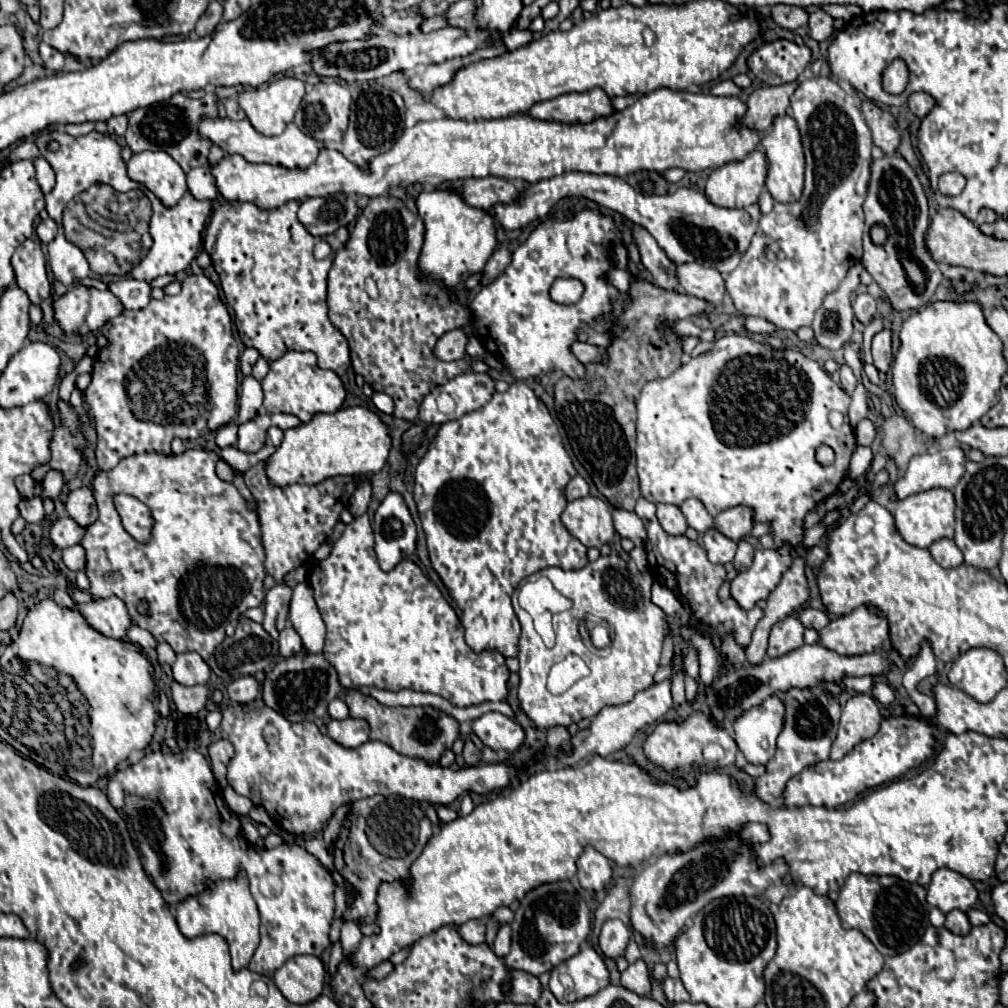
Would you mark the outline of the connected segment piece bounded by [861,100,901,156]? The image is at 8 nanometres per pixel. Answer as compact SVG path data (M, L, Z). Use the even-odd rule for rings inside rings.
M863 100L861 112L863 112L867 126L873 132L875 146L879 146L887 156L891 156L901 144L901 134L897 132L897 122L893 114L889 110L881 110L871 100Z

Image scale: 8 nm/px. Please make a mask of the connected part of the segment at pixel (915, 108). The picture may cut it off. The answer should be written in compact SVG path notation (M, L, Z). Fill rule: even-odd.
M913 92L909 96L909 108L915 116L925 118L933 108L935 108L935 98L927 92Z

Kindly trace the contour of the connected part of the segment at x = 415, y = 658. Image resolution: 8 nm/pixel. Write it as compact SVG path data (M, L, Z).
M367 514L357 516L355 522L347 524L343 536L333 542L329 558L311 568L307 582L315 592L317 608L327 626L323 654L337 668L343 686L373 686L383 690L409 688L417 692L433 692L447 698L455 706L471 706L485 700L507 700L509 668L505 666L503 654L495 650L475 652L467 646L455 610L415 562L403 560L397 564L397 568L393 568L393 572L383 572L379 568L373 530Z

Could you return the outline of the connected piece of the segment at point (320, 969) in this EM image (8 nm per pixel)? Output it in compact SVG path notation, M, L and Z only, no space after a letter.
M293 956L273 976L281 994L293 1004L309 1004L325 990L325 966L317 956Z

